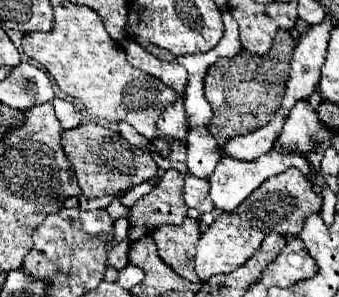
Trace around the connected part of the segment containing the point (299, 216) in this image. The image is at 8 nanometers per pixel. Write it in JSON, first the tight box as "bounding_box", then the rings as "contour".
{"bounding_box":[195,167,321,281],"contour":[[[291,167],[285,173],[279,173],[275,177],[269,177],[235,213],[225,215],[221,213],[209,229],[201,235],[197,243],[197,255],[195,255],[195,271],[201,277],[201,281],[207,281],[211,275],[217,273],[231,273],[239,265],[243,265],[253,253],[259,249],[259,239],[263,239],[267,233],[299,233],[303,227],[303,221],[307,215],[321,209],[321,199],[311,191],[311,183],[305,179],[305,175]]]}

